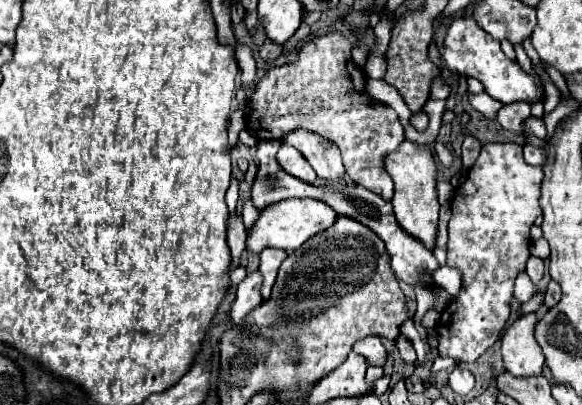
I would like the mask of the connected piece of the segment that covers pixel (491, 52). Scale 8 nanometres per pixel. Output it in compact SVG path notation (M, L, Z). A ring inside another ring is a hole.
M453 16L449 20L443 38L443 48L441 48L441 62L443 68L447 68L453 74L463 74L467 78L471 76L483 82L485 92L503 104L517 102L517 100L537 102L539 98L543 98L543 92L537 90L533 78L525 74L517 62L509 60L503 54L499 42L489 38L489 34L473 20L473 16Z

